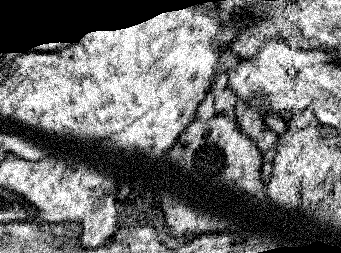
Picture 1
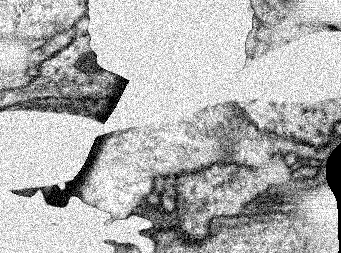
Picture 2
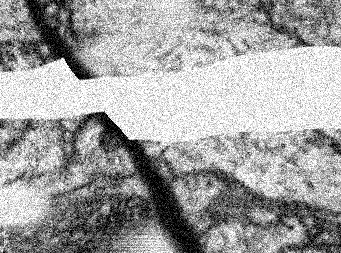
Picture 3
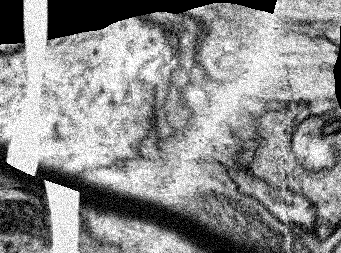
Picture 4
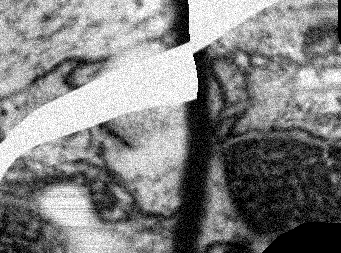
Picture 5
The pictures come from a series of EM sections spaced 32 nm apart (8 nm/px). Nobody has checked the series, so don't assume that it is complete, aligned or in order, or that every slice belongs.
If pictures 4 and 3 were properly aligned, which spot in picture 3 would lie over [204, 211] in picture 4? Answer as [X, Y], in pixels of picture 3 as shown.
[119, 212]

